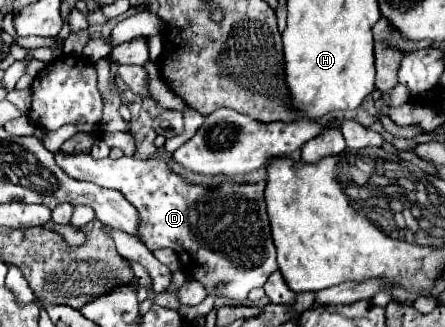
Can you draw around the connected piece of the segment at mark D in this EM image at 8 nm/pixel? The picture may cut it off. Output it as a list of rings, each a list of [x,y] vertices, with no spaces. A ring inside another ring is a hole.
[[[55,151],[53,155],[57,159],[57,165],[69,177],[121,191],[125,199],[139,211],[139,233],[145,245],[151,251],[161,247],[173,249],[179,255],[181,265],[185,265],[183,271],[187,275],[193,273],[193,279],[201,281],[207,291],[213,291],[219,281],[225,281],[225,289],[221,291],[221,295],[235,301],[245,301],[251,289],[263,287],[267,277],[279,269],[265,213],[265,181],[227,181],[217,187],[203,187],[183,181],[181,177],[171,173],[169,167],[159,159],[93,159],[85,151]]]

